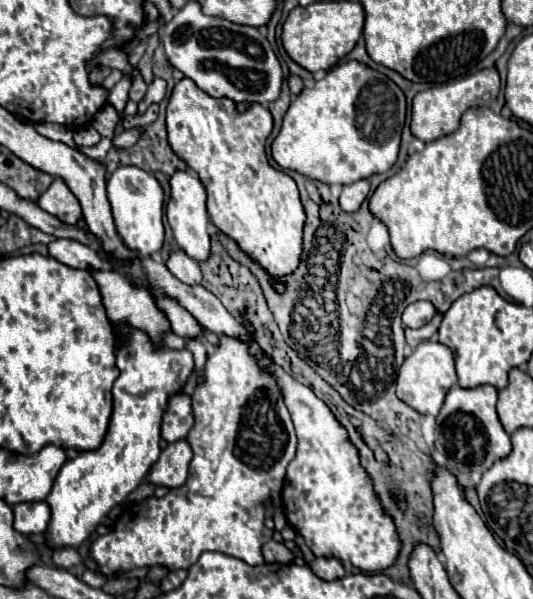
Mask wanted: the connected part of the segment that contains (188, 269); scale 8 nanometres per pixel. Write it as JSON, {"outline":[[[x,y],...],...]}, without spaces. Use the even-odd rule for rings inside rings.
{"outline":[[[174,249],[170,259],[166,261],[166,267],[186,285],[198,285],[202,281],[202,271],[194,259],[190,259],[184,251]]]}

